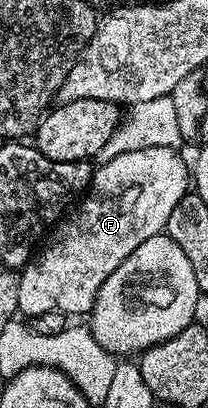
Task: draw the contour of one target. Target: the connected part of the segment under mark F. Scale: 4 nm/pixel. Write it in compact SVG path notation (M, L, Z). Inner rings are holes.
M148 147L124 152L99 165L81 195L78 214L63 217L49 231L46 247L44 242L21 267L17 275L18 314L27 314L30 320L53 310L67 316L89 315L104 280L108 280L144 240L165 231L172 208L186 195L191 182L188 162L170 148Z

